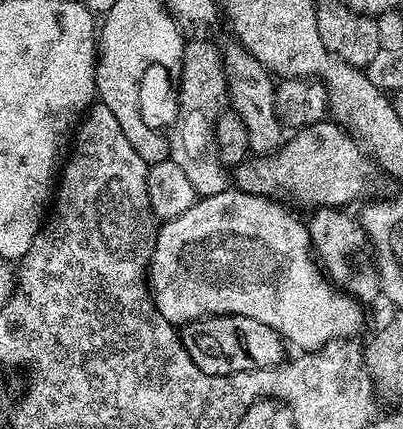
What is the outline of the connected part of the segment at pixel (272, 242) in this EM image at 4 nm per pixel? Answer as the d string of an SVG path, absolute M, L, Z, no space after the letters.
M230 188L219 192L215 196L206 198L198 197L197 203L187 212L168 219L158 229L157 243L153 258L149 261L149 272L147 275L148 285L151 287L153 304L161 315L174 324L188 324L198 322L200 318L214 318L224 314L235 316L251 316L251 320L259 320L259 324L267 324L267 328L275 328L290 347L298 346L296 349L301 352L321 352L328 347L335 338L356 339L361 325L365 322L365 314L362 303L358 302L352 294L346 294L344 290L335 288L334 283L323 273L309 241L309 228L304 221L300 222L293 214L288 214L277 202L272 202L272 197L263 194L248 194L236 188Z

